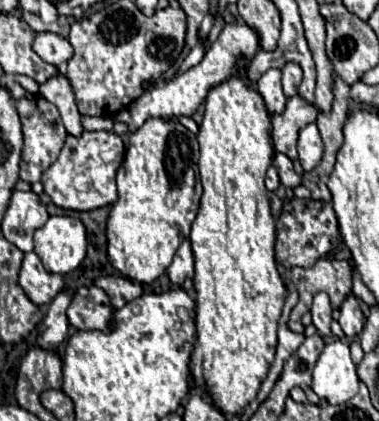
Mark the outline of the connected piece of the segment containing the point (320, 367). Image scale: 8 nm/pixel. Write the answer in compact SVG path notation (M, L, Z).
M333 340L325 344L313 370L313 390L329 404L343 404L359 392L359 378L347 342Z

